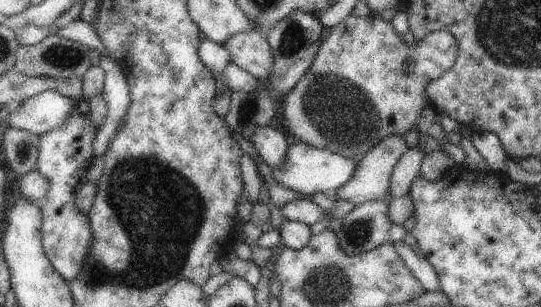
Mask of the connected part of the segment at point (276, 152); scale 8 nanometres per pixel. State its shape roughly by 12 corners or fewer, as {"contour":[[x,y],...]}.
{"contour":[[271,126],[257,127],[253,148],[270,166],[284,165],[287,141]]}

